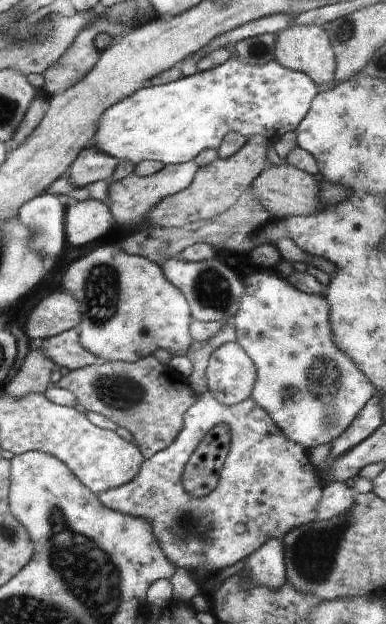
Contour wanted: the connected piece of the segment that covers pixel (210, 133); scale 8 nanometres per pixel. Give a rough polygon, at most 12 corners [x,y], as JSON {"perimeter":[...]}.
{"perimeter":[[231,56],[141,88],[94,146],[183,164],[231,132],[295,132],[321,88]]}

